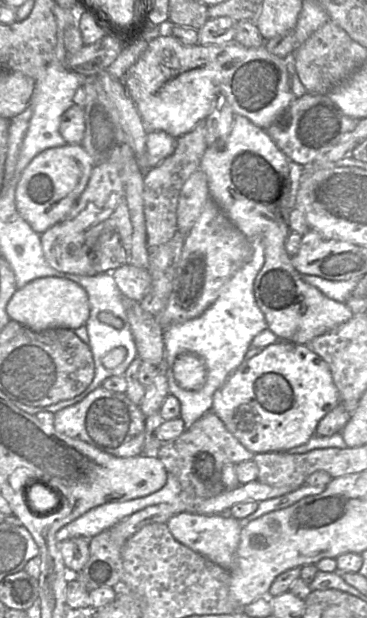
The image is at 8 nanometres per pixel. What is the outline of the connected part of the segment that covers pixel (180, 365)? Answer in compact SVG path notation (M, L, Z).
M181 353L173 365L173 374L177 384L190 391L204 387L207 379L207 368L201 357L194 353Z

